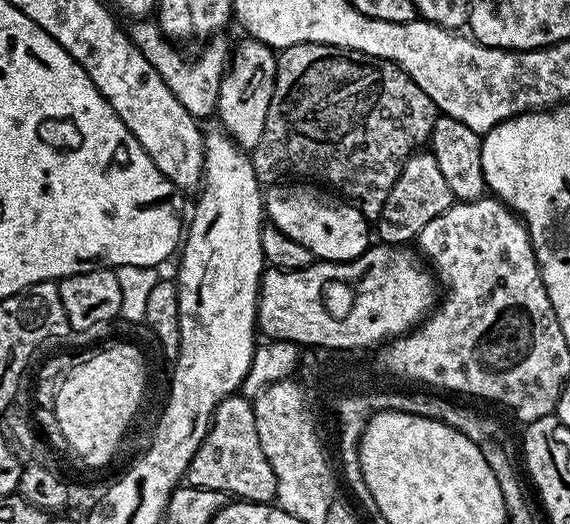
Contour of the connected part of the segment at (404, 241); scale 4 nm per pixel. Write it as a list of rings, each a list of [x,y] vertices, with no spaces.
[[[420,150],[409,156],[374,224],[375,235],[377,232],[383,243],[404,246],[415,241],[420,235],[422,226],[426,226],[426,222],[438,218],[438,214],[442,214],[452,205],[454,202],[452,191],[450,186],[444,188],[446,178],[442,175],[442,170],[436,172],[437,167],[438,162],[431,151]]]

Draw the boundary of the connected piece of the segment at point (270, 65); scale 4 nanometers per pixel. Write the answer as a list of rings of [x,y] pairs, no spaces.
[[[244,38],[240,45],[233,47],[230,59],[226,64],[226,71],[220,77],[220,92],[216,95],[215,115],[220,116],[219,127],[231,136],[235,144],[245,150],[251,150],[262,142],[262,130],[266,130],[266,110],[270,110],[270,98],[274,94],[276,81],[277,53],[267,48],[262,42],[251,38]]]

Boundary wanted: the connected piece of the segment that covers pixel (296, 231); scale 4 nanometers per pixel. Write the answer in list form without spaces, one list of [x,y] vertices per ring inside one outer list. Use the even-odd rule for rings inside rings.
[[[277,182],[271,185],[264,196],[264,211],[276,219],[273,220],[275,227],[294,238],[294,242],[306,246],[306,250],[310,250],[320,262],[353,260],[370,246],[369,221],[356,205],[312,182]]]

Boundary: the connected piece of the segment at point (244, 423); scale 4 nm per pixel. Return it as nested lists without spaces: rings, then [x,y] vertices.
[[[241,394],[227,396],[212,415],[206,438],[198,446],[186,473],[189,485],[209,488],[253,504],[267,504],[276,498],[276,475],[258,442],[258,426],[253,401]]]

